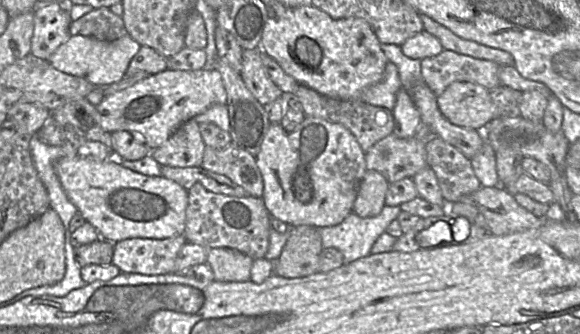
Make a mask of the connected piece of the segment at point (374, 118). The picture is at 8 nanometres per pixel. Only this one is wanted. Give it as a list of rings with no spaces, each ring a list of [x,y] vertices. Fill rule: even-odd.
[[[300,84],[297,85],[290,96],[295,97],[301,103],[306,117],[321,118],[347,128],[355,137],[364,153],[375,143],[393,133],[394,118],[392,111],[383,107],[369,105],[360,100],[343,100],[326,97]]]

